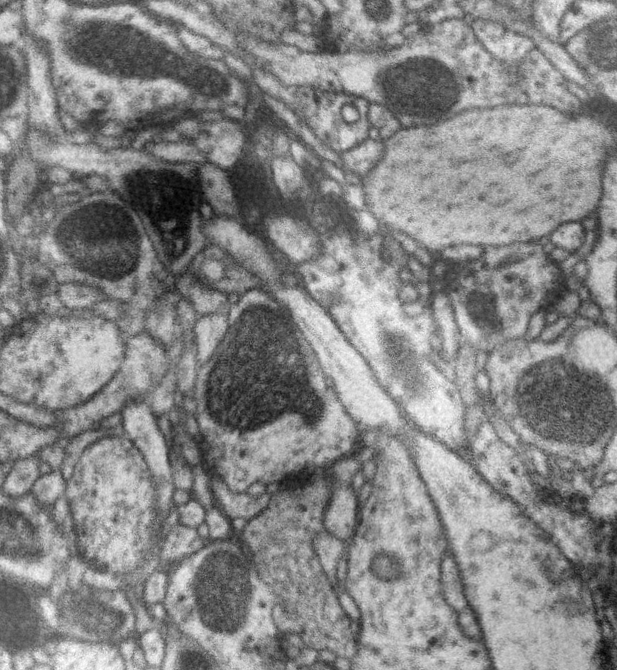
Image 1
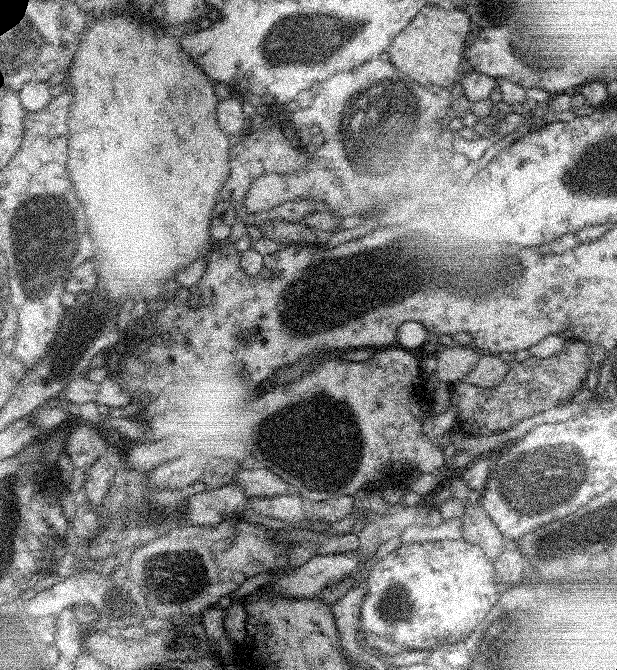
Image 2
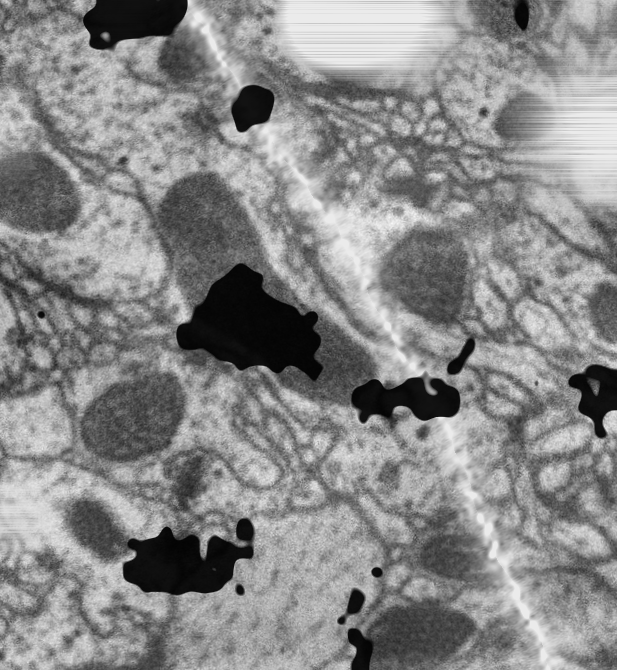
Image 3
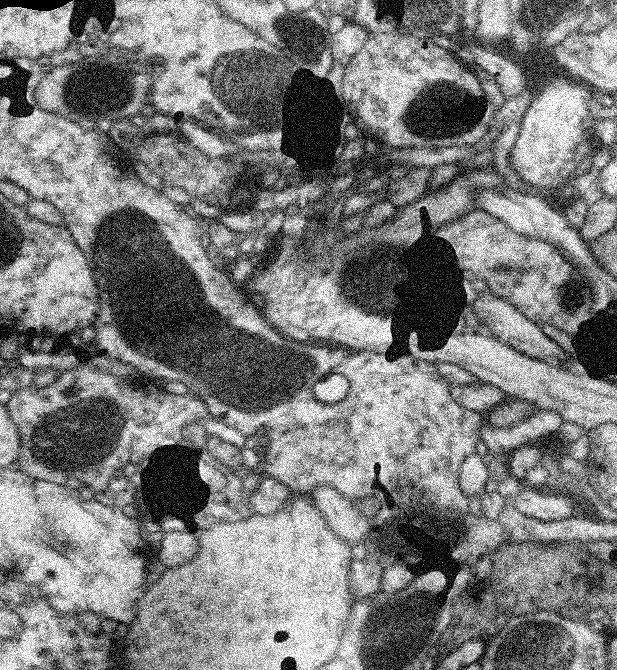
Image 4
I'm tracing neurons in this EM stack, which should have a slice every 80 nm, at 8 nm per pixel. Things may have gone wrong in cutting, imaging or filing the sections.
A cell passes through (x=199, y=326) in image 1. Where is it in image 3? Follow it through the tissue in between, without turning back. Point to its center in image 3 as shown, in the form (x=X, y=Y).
(x=493, y=312)

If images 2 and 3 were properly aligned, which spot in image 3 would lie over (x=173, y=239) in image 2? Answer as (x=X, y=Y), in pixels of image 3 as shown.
(x=344, y=524)

